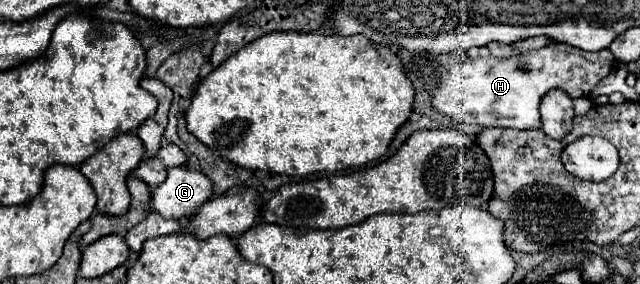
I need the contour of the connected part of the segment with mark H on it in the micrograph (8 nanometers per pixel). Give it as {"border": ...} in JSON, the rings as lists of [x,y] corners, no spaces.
{"border":[[[559,42],[515,58],[465,58],[451,68],[433,96],[433,106],[445,116],[465,124],[537,130],[541,126],[539,102],[549,90],[563,90],[571,98],[585,98],[613,68],[615,58],[607,48],[583,52]]]}

